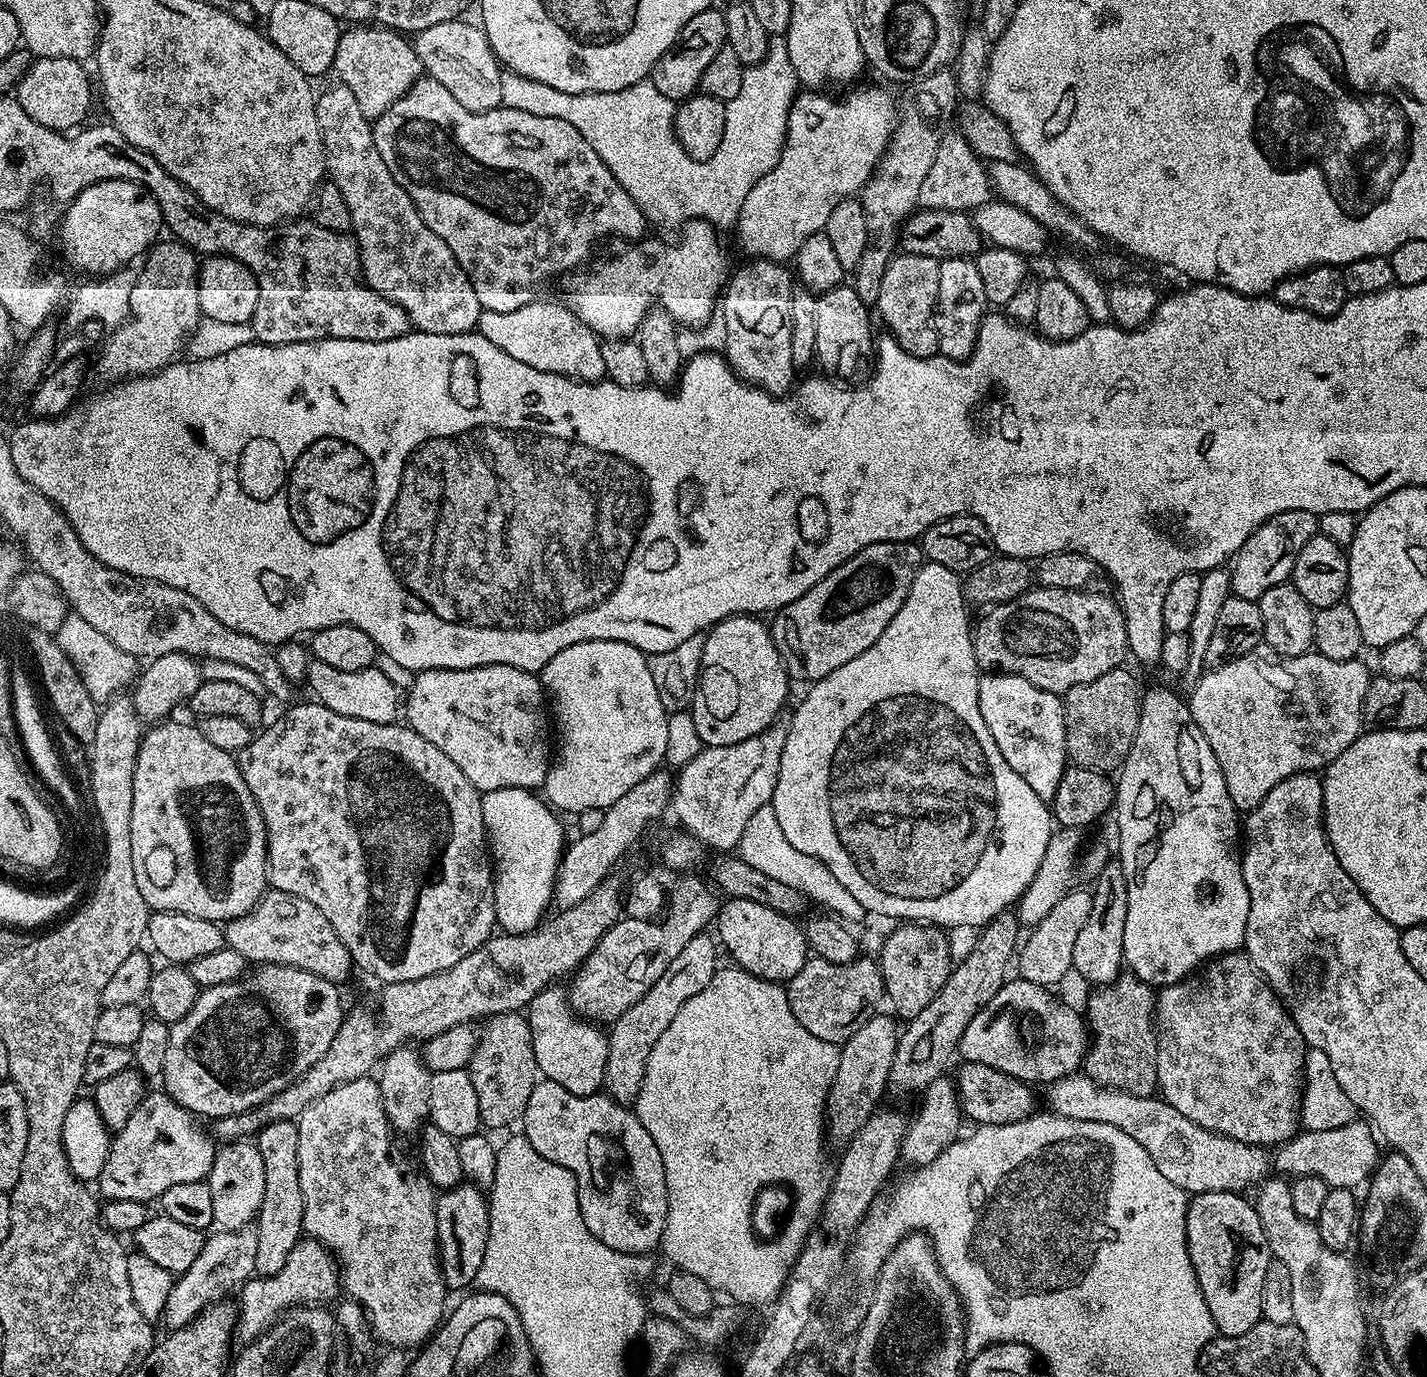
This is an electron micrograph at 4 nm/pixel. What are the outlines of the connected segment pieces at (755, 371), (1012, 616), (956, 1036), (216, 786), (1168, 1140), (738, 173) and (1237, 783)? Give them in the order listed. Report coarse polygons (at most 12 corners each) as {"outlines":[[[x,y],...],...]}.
{"outlines":[[[752,258],[722,292],[722,352],[741,380],[794,387],[794,276]],[[1033,587],[977,623],[976,663],[1063,694],[1121,667],[1124,611]],[[1004,912],[903,1025],[893,1093],[945,1075],[970,1018],[998,994],[1022,936]],[[143,733],[131,853],[152,912],[227,922],[268,835],[235,755]],[[1083,1074],[1047,1085],[1055,1115],[1130,1134],[1186,1193],[1269,1179],[1263,1147],[1162,1098]],[[771,37],[695,160],[651,79],[566,94],[504,70],[503,107],[570,122],[645,217],[735,225],[798,95]],[[1261,646],[1186,703],[1247,814],[1362,735],[1362,661]]]}

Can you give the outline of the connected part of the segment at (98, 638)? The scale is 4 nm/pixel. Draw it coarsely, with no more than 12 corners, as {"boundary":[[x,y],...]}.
{"boundary":[[68,615],[54,633],[90,698],[107,702],[138,675],[90,622]]}

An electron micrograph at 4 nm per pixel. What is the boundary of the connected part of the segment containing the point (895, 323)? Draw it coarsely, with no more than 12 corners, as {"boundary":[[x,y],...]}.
{"boundary":[[901,251],[874,305],[914,358],[938,353],[940,261]]}

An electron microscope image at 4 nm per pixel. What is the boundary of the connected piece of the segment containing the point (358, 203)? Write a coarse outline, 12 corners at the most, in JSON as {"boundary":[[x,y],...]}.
{"boundary":[[345,84],[316,98],[365,282],[415,331],[473,331],[450,246],[390,174]]}

